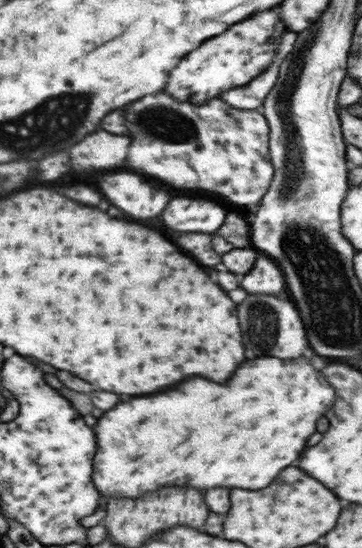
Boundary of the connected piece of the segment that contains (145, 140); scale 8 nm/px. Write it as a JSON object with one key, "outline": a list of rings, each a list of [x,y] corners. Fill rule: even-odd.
{"outline":[[[161,93],[161,95],[149,95],[149,99],[137,99],[137,103],[131,103],[131,105],[125,109],[125,115],[123,115],[123,117],[125,117],[127,135],[129,135],[129,139],[131,139],[129,146],[127,146],[125,163],[127,163],[127,167],[131,167],[133,171],[143,173],[143,175],[151,175],[151,177],[155,177],[155,179],[161,179],[161,181],[165,181],[165,183],[169,183],[171,187],[177,187],[177,189],[207,189],[207,191],[211,191],[211,193],[223,195],[227,201],[231,201],[231,203],[235,203],[235,205],[255,205],[255,203],[261,201],[261,198],[267,193],[275,171],[272,167],[270,156],[268,155],[268,122],[258,109],[243,111],[241,111],[241,109],[233,109],[233,107],[225,105],[221,99],[209,99],[209,103],[191,105],[191,103],[179,103],[179,101],[171,99],[169,95]]]}

